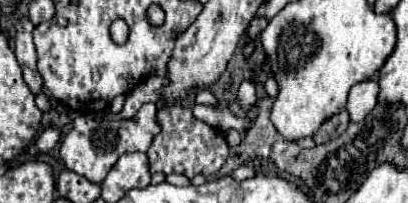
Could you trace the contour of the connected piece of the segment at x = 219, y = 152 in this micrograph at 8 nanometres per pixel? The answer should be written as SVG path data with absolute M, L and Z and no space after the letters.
M164 104L158 108L156 120L160 124L160 132L154 136L152 146L146 152L148 162L150 162L150 174L156 174L156 172L184 174L188 178L202 174L208 178L224 166L224 162L228 158L226 138L218 130L208 126L206 122L196 120L188 106Z

